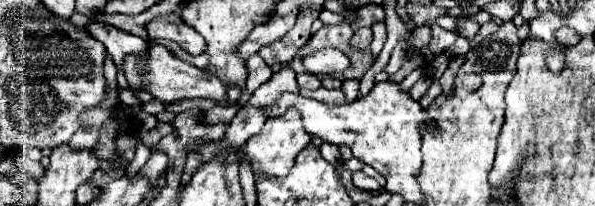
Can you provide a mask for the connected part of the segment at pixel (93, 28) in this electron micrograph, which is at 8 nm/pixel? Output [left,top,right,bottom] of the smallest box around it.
[87,19,147,69]

